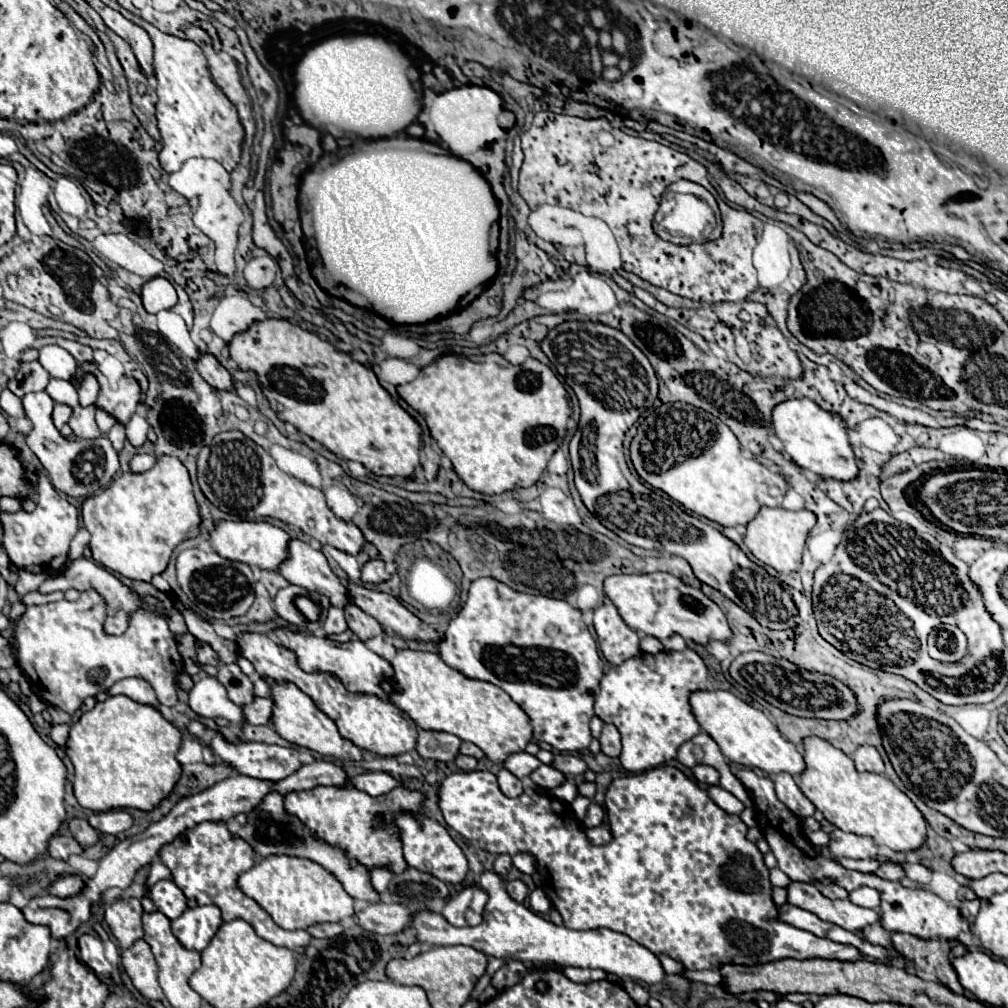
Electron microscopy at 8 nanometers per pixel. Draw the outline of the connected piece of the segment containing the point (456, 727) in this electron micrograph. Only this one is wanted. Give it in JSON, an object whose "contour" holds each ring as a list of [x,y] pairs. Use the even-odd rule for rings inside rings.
{"contour":[[[396,650],[396,656],[390,660],[394,668],[392,680],[384,678],[380,680],[382,690],[388,694],[388,698],[404,710],[422,730],[436,730],[436,732],[450,732],[454,736],[460,736],[462,740],[468,740],[482,748],[488,760],[492,762],[504,762],[508,754],[522,752],[526,744],[532,740],[532,726],[530,718],[524,714],[524,710],[498,686],[482,680],[474,680],[464,676],[462,672],[450,668],[438,654],[434,652],[422,652],[422,650]]]}

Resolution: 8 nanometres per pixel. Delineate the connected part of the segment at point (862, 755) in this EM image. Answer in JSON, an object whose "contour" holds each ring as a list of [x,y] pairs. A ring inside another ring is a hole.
{"contour":[[[860,746],[854,752],[854,762],[858,772],[874,772],[874,774],[884,774],[884,760],[878,754],[874,746]]]}

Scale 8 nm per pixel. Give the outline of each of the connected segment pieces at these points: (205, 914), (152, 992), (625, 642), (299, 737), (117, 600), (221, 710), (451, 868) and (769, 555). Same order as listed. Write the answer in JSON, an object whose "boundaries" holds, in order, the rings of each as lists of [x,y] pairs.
{"boundaries":[[[[194,906],[172,922],[172,932],[188,950],[202,952],[218,932],[220,924],[222,924],[220,908]]],[[[138,940],[134,946],[122,950],[122,966],[130,976],[134,988],[150,1000],[164,1000],[164,992],[156,980],[158,964],[146,940]]],[[[606,602],[594,610],[594,630],[598,634],[598,646],[610,664],[622,664],[624,660],[638,656],[638,634],[626,626],[612,602]]],[[[268,680],[270,686],[270,694],[274,700],[274,708],[272,708],[272,716],[270,716],[270,724],[274,726],[274,730],[288,742],[296,744],[296,746],[304,746],[310,748],[318,754],[324,756],[334,756],[334,758],[342,758],[342,760],[362,760],[364,752],[354,746],[350,740],[344,740],[338,734],[336,724],[316,708],[316,704],[312,702],[310,696],[306,696],[296,684],[292,682],[276,682],[276,680]]],[[[86,558],[74,560],[74,562],[72,562],[70,566],[66,566],[60,574],[56,574],[54,578],[44,580],[38,590],[40,590],[40,592],[54,592],[54,590],[66,592],[66,590],[70,590],[70,588],[74,588],[74,590],[78,590],[78,592],[96,590],[96,592],[102,596],[102,600],[104,600],[104,604],[106,604],[106,622],[104,622],[106,634],[124,634],[124,632],[128,630],[130,618],[132,618],[132,614],[134,614],[136,610],[150,610],[150,612],[162,616],[164,620],[168,620],[166,614],[160,614],[162,608],[158,608],[158,606],[148,606],[148,604],[144,602],[144,598],[142,598],[138,592],[134,592],[128,584],[124,584],[120,578],[116,578],[116,576],[114,576],[112,572],[108,572],[104,566],[100,566],[100,564],[92,562],[92,560],[86,560]]],[[[202,676],[190,694],[190,708],[200,716],[200,718],[226,718],[232,724],[244,724],[244,716],[240,712],[240,706],[232,704],[228,700],[224,686],[214,678],[214,676]]],[[[398,814],[396,826],[400,828],[402,846],[404,846],[404,858],[406,862],[422,872],[430,872],[432,876],[450,882],[450,884],[462,884],[468,874],[468,860],[460,846],[450,838],[448,830],[440,826],[436,820],[428,816],[412,816],[412,814]]],[[[789,483],[788,488],[786,494],[784,494],[784,498],[782,498],[782,504],[780,504],[780,506],[770,506],[782,508],[768,508],[768,506],[764,506],[764,508],[758,512],[758,516],[746,526],[746,536],[744,536],[744,544],[748,546],[748,550],[750,550],[760,562],[772,566],[772,568],[774,568],[776,572],[780,572],[780,574],[790,574],[790,572],[796,572],[796,570],[800,568],[800,564],[802,564],[804,540],[806,540],[808,532],[810,532],[810,530],[814,528],[814,524],[816,524],[816,516],[814,516],[812,512],[808,512],[808,510],[798,510],[797,512],[794,512],[794,510],[790,510],[790,508],[784,508],[784,502],[786,502],[786,500],[790,502],[790,490],[792,490],[794,494],[798,494],[798,492],[794,490],[794,486],[790,486]]]]}

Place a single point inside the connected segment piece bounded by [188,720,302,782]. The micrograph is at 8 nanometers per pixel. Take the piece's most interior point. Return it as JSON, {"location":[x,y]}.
{"location":[270,762]}

